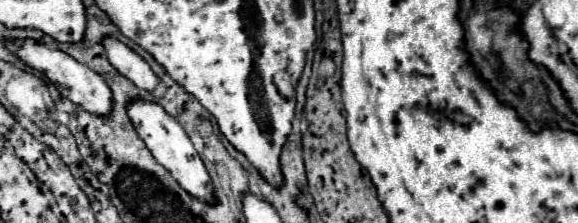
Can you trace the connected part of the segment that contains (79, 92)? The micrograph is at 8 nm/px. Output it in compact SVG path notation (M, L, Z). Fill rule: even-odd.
M32 39L16 41L16 47L18 47L16 55L22 61L26 61L26 65L30 65L32 69L38 69L40 73L44 73L56 85L56 89L62 93L62 97L70 99L72 103L80 105L84 111L88 111L92 115L98 115L98 117L110 115L110 111L112 111L112 91L98 73L94 73L86 65L78 63L70 55L66 55L66 53L62 53L58 49L50 49L46 45L40 45L40 43L32 41Z

